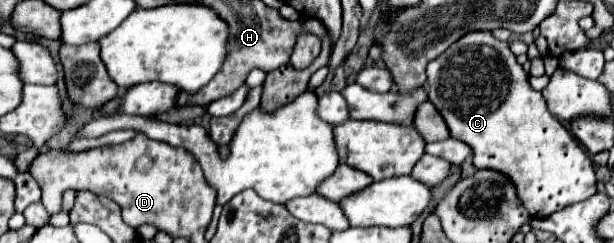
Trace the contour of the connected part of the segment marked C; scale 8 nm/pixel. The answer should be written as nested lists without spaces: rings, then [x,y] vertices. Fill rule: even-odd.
[[[471,32],[459,42],[449,46],[439,58],[427,66],[427,96],[443,116],[449,136],[465,142],[473,152],[475,170],[489,168],[505,174],[533,218],[545,218],[569,204],[581,202],[597,192],[597,178],[593,172],[593,162],[581,148],[581,144],[571,138],[569,130],[549,114],[545,98],[535,92],[529,84],[529,76],[517,62],[515,54],[509,50],[507,42],[499,42],[491,32]]]

